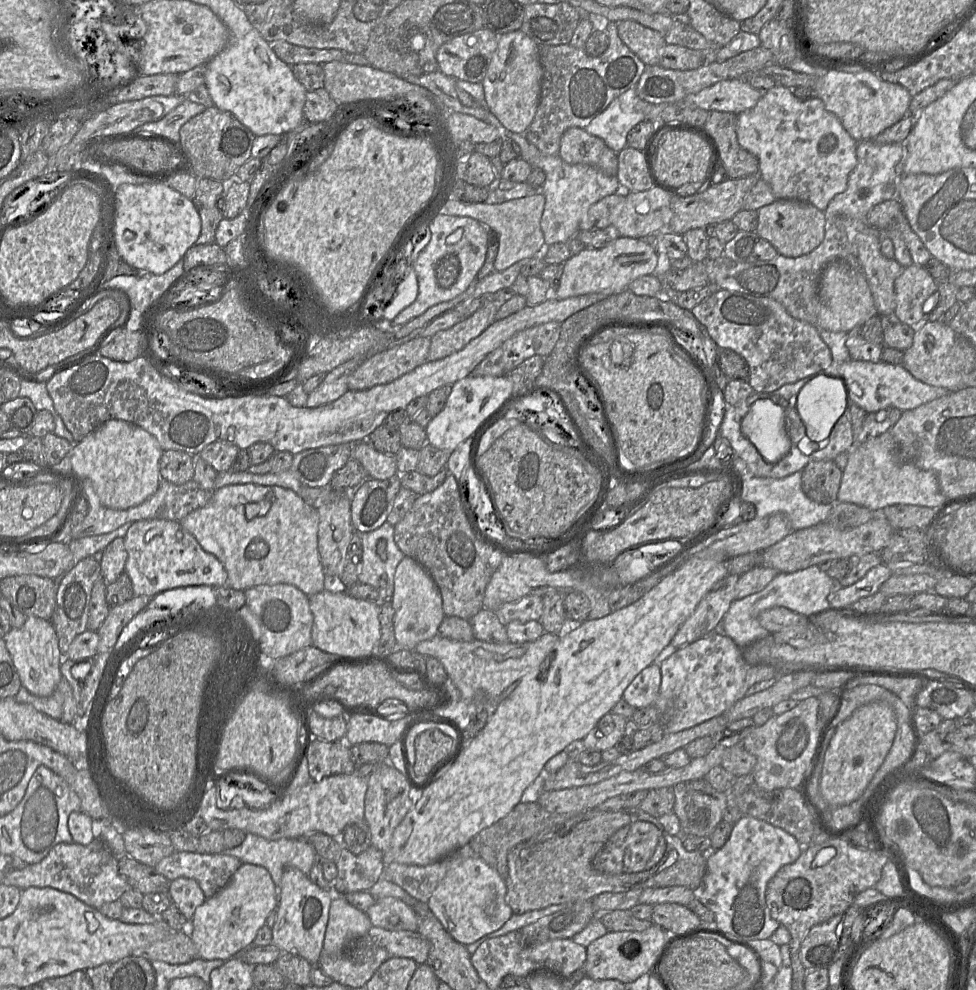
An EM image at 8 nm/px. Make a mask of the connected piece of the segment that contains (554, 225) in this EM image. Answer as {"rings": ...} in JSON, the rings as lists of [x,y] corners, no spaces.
{"rings":[[[505,132],[521,149],[521,158],[527,161],[532,168],[539,168],[545,173],[545,182],[541,193],[545,196],[545,206],[541,218],[541,229],[546,246],[555,243],[567,243],[580,231],[580,222],[589,208],[606,196],[621,192],[616,177],[606,175],[597,168],[581,164],[568,164],[560,155],[546,155],[531,144],[524,134]]]}

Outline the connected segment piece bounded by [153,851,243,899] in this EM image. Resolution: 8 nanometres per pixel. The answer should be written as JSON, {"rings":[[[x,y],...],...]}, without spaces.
{"rings":[[[175,851],[153,868],[170,882],[178,878],[196,880],[209,899],[227,885],[242,864],[236,857],[223,853]]]}

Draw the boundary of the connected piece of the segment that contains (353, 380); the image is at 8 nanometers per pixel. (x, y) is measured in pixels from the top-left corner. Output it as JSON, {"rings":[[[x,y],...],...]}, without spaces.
{"rings":[[[416,337],[369,356],[349,377],[351,391],[390,383],[427,362],[431,339]]]}

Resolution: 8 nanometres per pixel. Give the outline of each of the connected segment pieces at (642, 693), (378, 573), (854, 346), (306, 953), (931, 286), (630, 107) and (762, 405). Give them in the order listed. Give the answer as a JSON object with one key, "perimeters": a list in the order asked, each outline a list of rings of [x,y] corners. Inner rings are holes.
{"perimeters":[[[[659,663],[644,668],[625,689],[622,699],[635,709],[652,706],[656,703],[661,685]]],[[[386,521],[376,530],[356,534],[360,537],[363,547],[358,582],[379,590],[380,596],[375,602],[379,606],[386,601],[391,602],[395,570],[405,557],[394,540],[394,526]],[[381,540],[385,541],[385,561],[377,553],[378,543]]],[[[876,314],[848,332],[846,347],[853,360],[877,363],[884,348],[881,316]]],[[[294,867],[285,868],[278,889],[277,917],[272,927],[272,943],[282,952],[296,954],[313,966],[321,957],[329,907],[334,893],[316,886],[307,875]]],[[[922,266],[905,267],[894,282],[894,316],[907,325],[925,323],[923,304],[937,289],[937,282]]],[[[632,87],[615,98],[585,130],[590,135],[601,138],[609,148],[619,153],[627,147],[630,130],[646,120],[647,106],[648,103],[639,98],[636,87]]],[[[771,399],[752,403],[742,418],[741,431],[769,463],[781,460],[790,450],[787,431],[795,429],[794,421],[785,424],[785,409]]]]}

